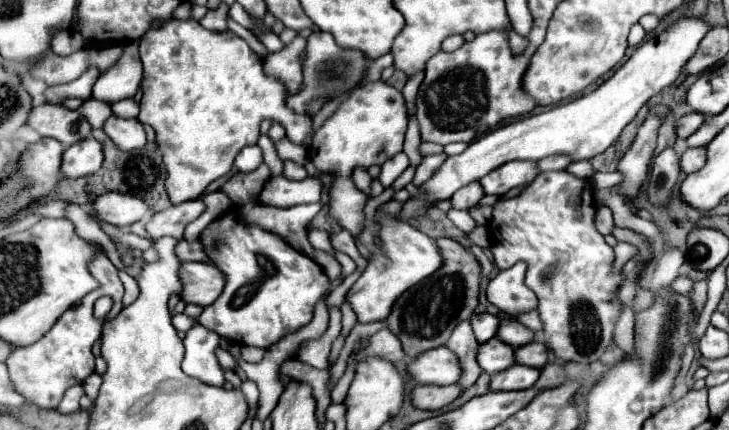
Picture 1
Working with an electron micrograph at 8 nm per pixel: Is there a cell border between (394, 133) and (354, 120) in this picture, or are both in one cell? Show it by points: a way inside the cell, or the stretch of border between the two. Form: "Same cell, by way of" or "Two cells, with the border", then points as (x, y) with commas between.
Same cell, by way of (366, 126)

